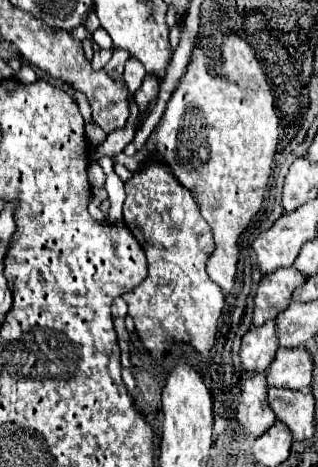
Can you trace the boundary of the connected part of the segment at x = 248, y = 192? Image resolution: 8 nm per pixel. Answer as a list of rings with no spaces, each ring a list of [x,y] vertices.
[[[233,31],[221,35],[221,45],[213,33],[211,35],[199,33],[193,39],[193,53],[189,57],[187,69],[167,103],[165,115],[161,117],[157,129],[151,133],[145,147],[133,157],[127,157],[125,153],[117,153],[113,157],[115,163],[123,163],[129,171],[135,171],[139,167],[139,161],[143,161],[143,157],[147,157],[147,153],[151,153],[153,147],[155,153],[159,153],[159,157],[163,157],[163,161],[171,165],[171,171],[175,173],[177,181],[187,189],[191,189],[195,201],[201,207],[201,215],[209,223],[215,239],[215,251],[207,261],[207,273],[225,293],[233,291],[233,281],[237,275],[237,257],[239,257],[237,239],[241,231],[251,223],[251,219],[255,217],[255,213],[261,209],[263,203],[263,195],[271,175],[273,155],[277,149],[277,135],[279,135],[279,119],[275,111],[273,93],[251,45]]]

